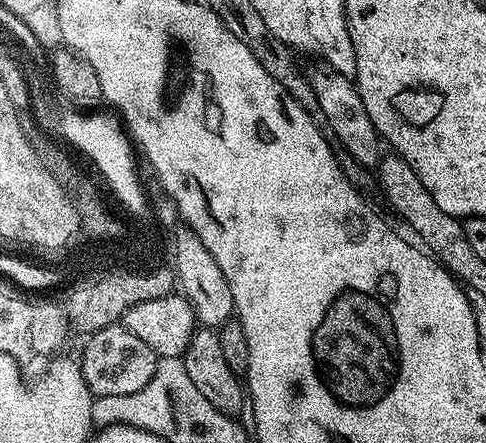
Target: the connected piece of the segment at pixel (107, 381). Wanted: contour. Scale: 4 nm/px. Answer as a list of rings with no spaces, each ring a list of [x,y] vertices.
[[[123,324],[107,326],[87,339],[84,355],[78,358],[80,371],[96,398],[102,396],[130,396],[138,388],[146,388],[156,371],[158,356],[143,340]]]

